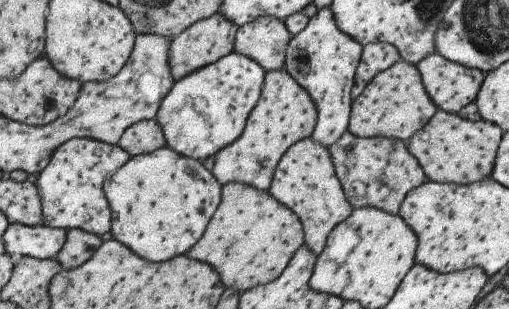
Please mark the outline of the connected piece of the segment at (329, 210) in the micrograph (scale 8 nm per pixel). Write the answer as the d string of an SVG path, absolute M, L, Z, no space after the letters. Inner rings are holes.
M311 137L306 138L287 150L276 169L269 194L297 215L304 231L304 244L317 257L323 252L332 230L354 211L337 178L328 148Z

